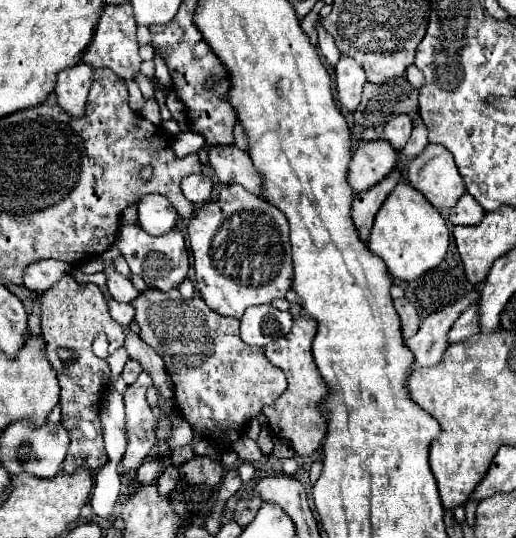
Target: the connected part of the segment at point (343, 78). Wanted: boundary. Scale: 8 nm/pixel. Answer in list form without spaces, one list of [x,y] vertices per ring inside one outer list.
[[[342,57],[336,65],[336,91],[338,103],[344,111],[352,113],[360,105],[362,85],[366,83],[364,69],[350,57]]]

